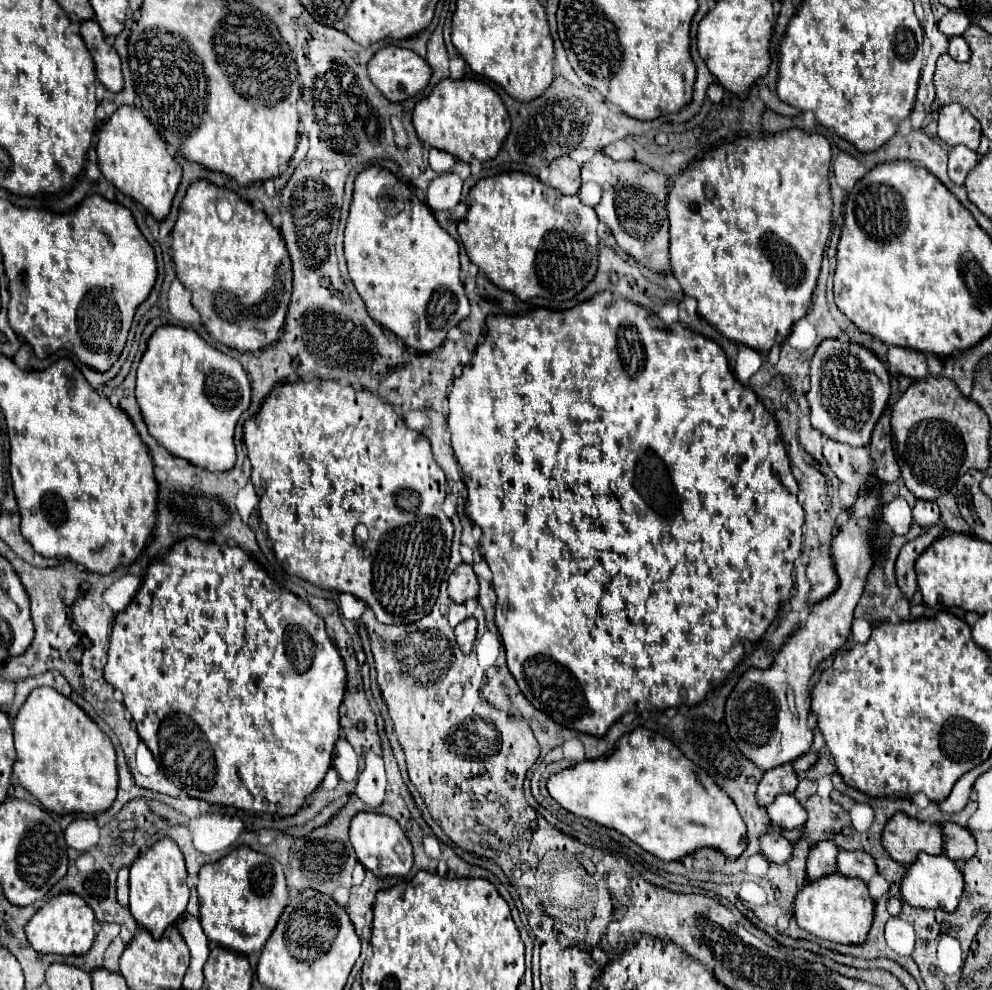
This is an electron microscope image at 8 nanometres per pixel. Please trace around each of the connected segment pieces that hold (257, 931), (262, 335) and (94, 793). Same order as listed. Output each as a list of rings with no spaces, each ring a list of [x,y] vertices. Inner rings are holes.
[[[248,846],[234,848],[218,862],[204,864],[198,874],[200,924],[208,940],[238,954],[260,952],[288,904],[288,888],[280,862]]]
[[[196,180],[194,184],[190,184],[190,188],[188,188],[188,192],[186,192],[182,204],[180,204],[178,222],[176,222],[174,230],[172,230],[172,258],[174,258],[174,264],[176,264],[178,280],[190,290],[190,294],[192,294],[192,306],[198,310],[198,314],[200,314],[200,318],[202,318],[202,324],[206,326],[206,330],[210,332],[210,336],[212,336],[214,340],[218,340],[218,342],[222,342],[222,344],[226,344],[226,346],[230,346],[230,348],[236,348],[238,352],[260,352],[262,348],[272,346],[272,344],[278,342],[280,332],[282,332],[282,326],[284,326],[284,320],[286,320],[286,314],[288,314],[290,294],[292,294],[292,262],[290,262],[290,256],[288,256],[288,250],[286,250],[286,244],[284,244],[284,238],[282,238],[280,230],[272,226],[270,218],[268,218],[264,212],[256,214],[248,202],[240,200],[240,198],[238,198],[234,192],[230,192],[230,190],[218,188],[218,186],[214,186],[212,182],[208,182],[208,180]],[[224,198],[226,198],[226,200],[232,204],[232,208],[234,208],[234,216],[232,216],[228,222],[220,220],[220,216],[218,216],[218,212],[216,212],[216,204],[218,204],[220,200],[224,200]]]
[[[50,686],[30,692],[14,720],[18,782],[56,814],[92,814],[110,810],[118,792],[116,750],[110,738],[70,698]]]

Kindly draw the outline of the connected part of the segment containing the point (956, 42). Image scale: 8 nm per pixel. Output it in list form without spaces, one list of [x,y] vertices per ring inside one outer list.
[[[956,36],[956,38],[950,38],[950,48],[948,48],[948,54],[958,60],[958,62],[968,62],[970,58],[970,46],[968,42],[962,38],[962,36]]]

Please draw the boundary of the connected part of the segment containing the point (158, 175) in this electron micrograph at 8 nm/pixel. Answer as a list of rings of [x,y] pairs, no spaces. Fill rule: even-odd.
[[[120,106],[102,126],[98,134],[98,166],[122,194],[142,204],[156,220],[164,220],[172,208],[176,188],[182,180],[180,164],[168,154],[166,142],[160,138],[152,122],[134,106]]]

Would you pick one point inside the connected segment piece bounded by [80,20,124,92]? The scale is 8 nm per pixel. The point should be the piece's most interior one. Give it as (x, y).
(106, 59)

